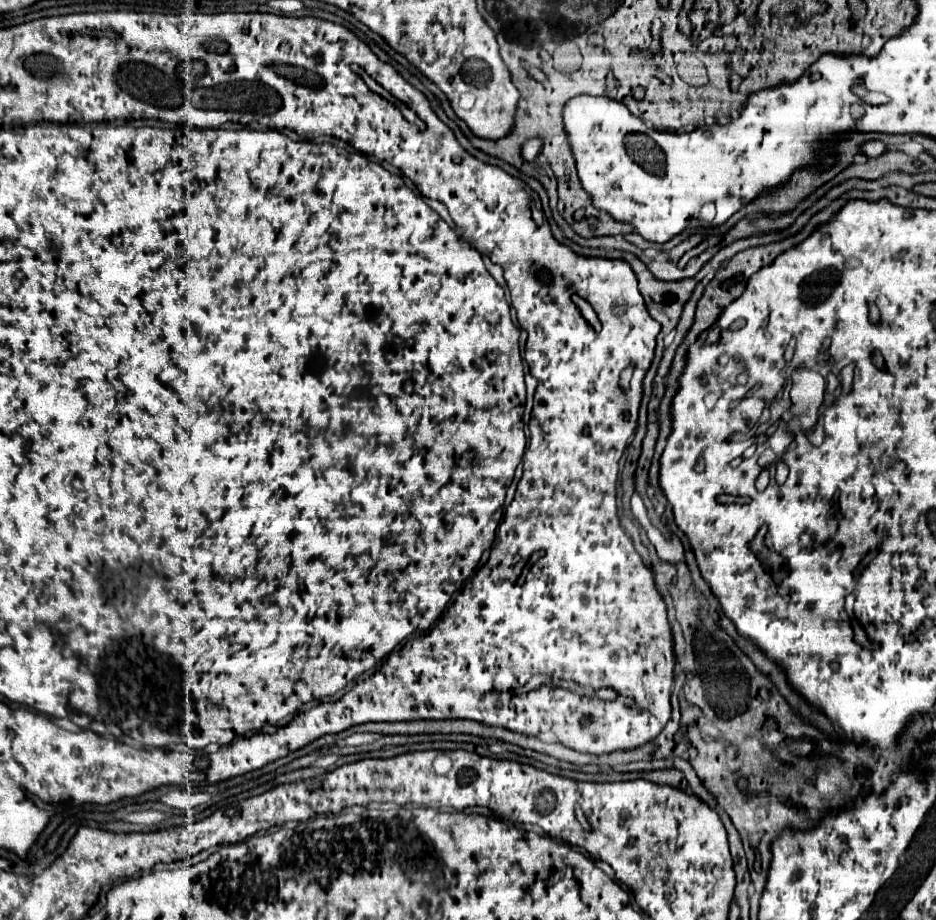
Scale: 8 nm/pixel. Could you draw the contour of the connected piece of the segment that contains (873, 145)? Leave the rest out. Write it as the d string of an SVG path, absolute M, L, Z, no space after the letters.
M867 141L867 143L863 145L863 153L865 153L869 159L875 159L875 157L887 153L887 145L881 143L881 141Z

